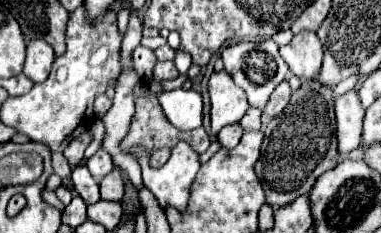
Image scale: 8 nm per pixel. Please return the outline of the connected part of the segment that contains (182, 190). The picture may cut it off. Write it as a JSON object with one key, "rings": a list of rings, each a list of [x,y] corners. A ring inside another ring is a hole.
{"rings":[[[178,142],[178,144],[172,148],[170,160],[168,160],[162,168],[150,168],[150,155],[145,148],[135,146],[129,153],[138,160],[144,186],[156,196],[158,204],[160,204],[162,208],[174,206],[174,208],[178,208],[180,212],[186,210],[186,206],[188,206],[188,196],[190,196],[190,186],[192,186],[192,182],[194,182],[194,178],[196,178],[196,174],[198,174],[198,168],[200,168],[198,154],[196,154],[186,142]]]}

